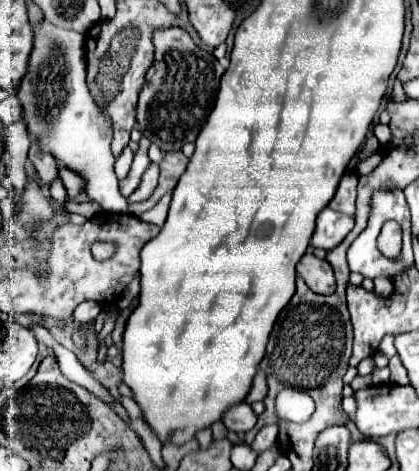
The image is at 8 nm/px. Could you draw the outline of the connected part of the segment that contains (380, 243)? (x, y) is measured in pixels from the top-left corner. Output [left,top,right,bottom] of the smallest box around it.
[377,221,401,259]

